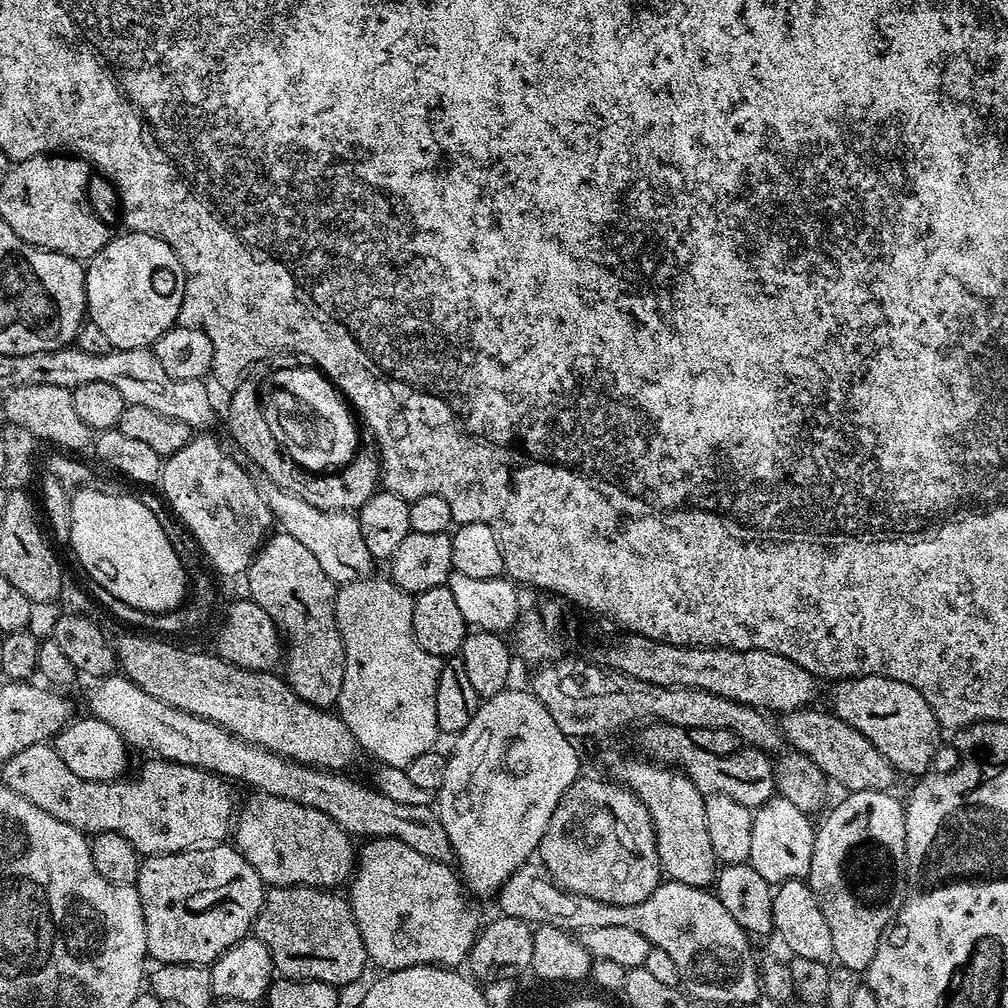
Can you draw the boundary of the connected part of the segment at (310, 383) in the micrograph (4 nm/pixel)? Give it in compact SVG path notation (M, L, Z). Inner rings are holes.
M308 364L305 365L286 366L278 369L274 374L273 385L292 395L299 405L310 407L322 420L324 425L321 426L320 432L324 441L320 440L318 445L328 455L328 470L344 467L359 451L359 425L347 400L340 394L339 388L320 369Z

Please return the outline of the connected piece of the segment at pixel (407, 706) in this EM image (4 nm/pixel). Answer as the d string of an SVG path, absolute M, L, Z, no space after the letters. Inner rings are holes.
M379 574L365 576L362 580L355 580L349 584L341 584L335 589L334 599L332 602L336 611L336 628L340 632L340 637L344 643L344 677L342 678L342 690L340 696L336 699L335 707L338 709L338 715L342 718L342 722L346 722L346 726L350 730L350 734L354 734L357 745L361 749L364 748L373 756L374 759L380 760L381 765L389 768L407 769L408 763L414 758L418 758L418 754L426 754L433 751L437 747L436 739L442 736L440 727L438 726L438 714L436 713L436 687L438 686L438 678L440 677L441 657L434 654L426 654L426 650L422 650L422 646L418 646L418 638L414 634L414 596L411 592L404 592L390 578L384 580Z

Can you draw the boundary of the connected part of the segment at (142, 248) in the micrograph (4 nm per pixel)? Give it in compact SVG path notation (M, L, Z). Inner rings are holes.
M129 232L113 235L98 254L87 261L86 282L87 319L98 326L113 349L134 350L152 348L158 338L176 324L176 315L182 306L183 291L176 290L167 296L156 289L152 275L159 268L169 268L174 274L180 272L178 254L162 238Z

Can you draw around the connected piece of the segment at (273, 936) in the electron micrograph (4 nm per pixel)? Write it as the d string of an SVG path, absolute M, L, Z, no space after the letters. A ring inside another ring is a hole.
M269 887L264 893L264 901L260 907L260 913L254 925L254 934L259 940L265 944L270 950L270 958L272 959L272 967L281 977L289 980L317 980L318 982L326 982L327 984L335 984L343 986L343 984L352 984L364 972L364 967L369 967L370 961L364 944L360 940L360 935L356 929L356 919L352 913L352 907L348 905L347 899L343 895L337 894L332 890L325 890L322 888L274 888Z

